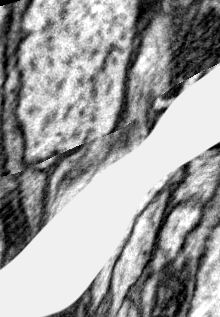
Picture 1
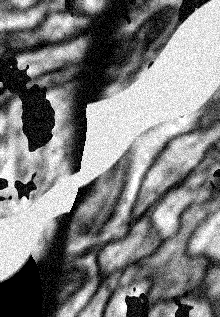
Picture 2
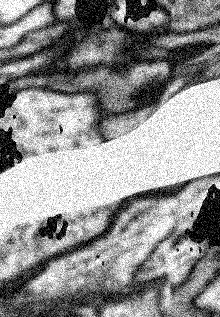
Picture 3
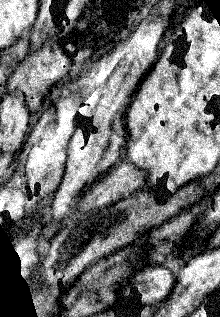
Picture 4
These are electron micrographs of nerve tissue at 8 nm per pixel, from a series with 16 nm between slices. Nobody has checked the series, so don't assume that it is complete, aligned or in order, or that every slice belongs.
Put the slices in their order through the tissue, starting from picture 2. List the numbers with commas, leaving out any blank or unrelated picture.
2, 1, 4, 3

